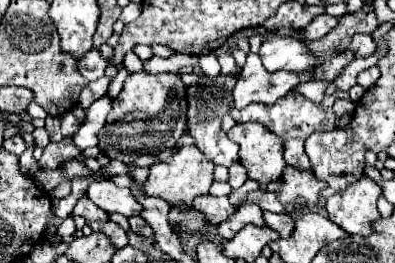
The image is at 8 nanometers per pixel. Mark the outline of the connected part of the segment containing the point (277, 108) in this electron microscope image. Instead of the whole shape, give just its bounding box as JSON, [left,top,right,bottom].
[231,93,335,169]

